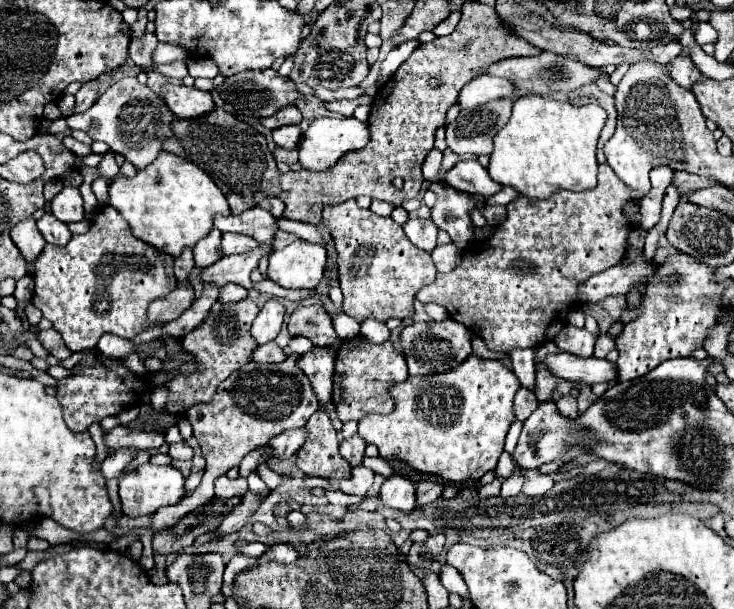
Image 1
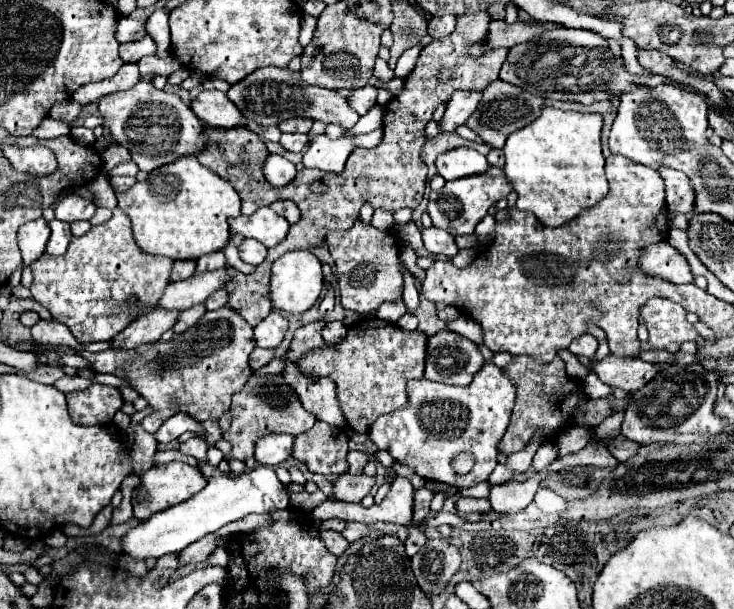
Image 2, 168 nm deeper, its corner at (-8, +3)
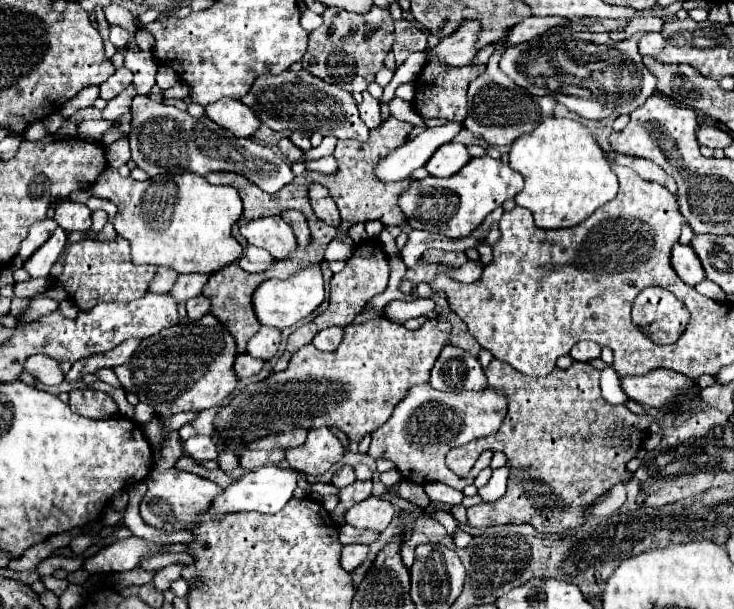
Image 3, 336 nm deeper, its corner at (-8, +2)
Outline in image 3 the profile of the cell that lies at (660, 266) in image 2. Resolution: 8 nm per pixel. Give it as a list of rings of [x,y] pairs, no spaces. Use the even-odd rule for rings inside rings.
[[[674,244],[674,250],[672,250],[672,268],[676,270],[676,274],[688,286],[696,286],[698,282],[702,282],[706,278],[704,276],[704,268],[700,266],[700,258],[696,256],[696,252],[690,246]]]

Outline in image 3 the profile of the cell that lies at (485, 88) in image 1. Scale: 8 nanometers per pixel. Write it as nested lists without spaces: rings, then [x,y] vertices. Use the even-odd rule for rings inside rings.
[[[446,122],[444,126],[422,130],[412,140],[404,142],[394,152],[380,158],[374,170],[376,178],[380,182],[400,182],[408,178],[412,170],[428,162],[428,158],[434,154],[436,148],[440,148],[446,142],[452,142],[460,130],[462,130],[462,124],[458,122]]]

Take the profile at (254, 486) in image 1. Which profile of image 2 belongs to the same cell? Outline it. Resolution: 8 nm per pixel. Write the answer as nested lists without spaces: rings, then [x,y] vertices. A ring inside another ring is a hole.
[[[256,467],[238,477],[236,475],[216,475],[208,481],[208,485],[200,493],[196,493],[188,501],[178,503],[160,513],[154,513],[148,521],[142,521],[138,527],[130,529],[122,539],[122,549],[124,553],[136,559],[148,559],[148,557],[158,559],[166,553],[180,553],[190,543],[250,513],[278,511],[278,509],[286,509],[288,505],[290,505],[288,493],[284,485],[278,481],[274,469],[270,467]]]

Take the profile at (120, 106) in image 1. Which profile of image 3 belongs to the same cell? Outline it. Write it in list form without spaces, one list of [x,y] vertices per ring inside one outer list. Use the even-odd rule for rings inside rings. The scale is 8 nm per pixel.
[[[134,96],[132,102],[132,132],[128,134],[132,160],[148,176],[156,174],[200,174],[234,172],[248,178],[268,194],[278,192],[294,180],[294,172],[286,160],[270,148],[260,146],[250,138],[236,138],[232,132],[214,124],[208,116],[192,118],[188,112],[174,106],[154,102],[148,96]]]

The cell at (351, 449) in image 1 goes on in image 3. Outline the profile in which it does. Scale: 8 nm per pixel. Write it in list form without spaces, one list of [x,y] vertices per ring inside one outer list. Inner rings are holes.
[[[344,466],[344,468],[340,468],[334,476],[332,476],[332,484],[336,486],[336,488],[344,488],[344,486],[348,486],[348,484],[352,484],[356,478],[354,478],[354,470],[350,468],[350,466]]]

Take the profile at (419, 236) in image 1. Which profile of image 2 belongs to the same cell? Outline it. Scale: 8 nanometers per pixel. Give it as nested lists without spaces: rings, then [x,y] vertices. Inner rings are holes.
[[[436,227],[422,229],[422,239],[424,239],[424,247],[432,255],[454,257],[458,253],[458,247],[454,243],[454,237],[448,231],[444,231],[444,229],[436,229]]]

